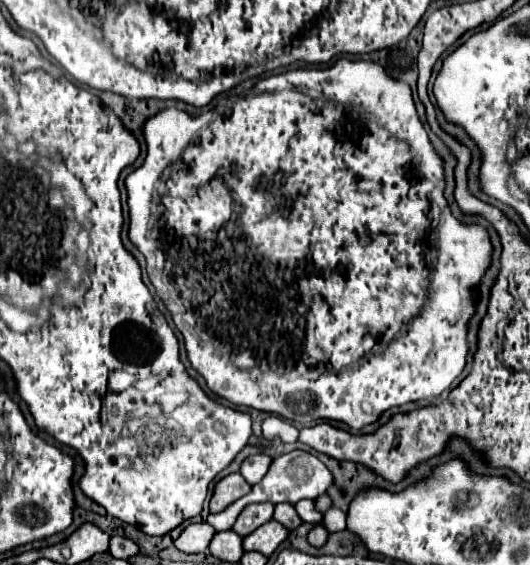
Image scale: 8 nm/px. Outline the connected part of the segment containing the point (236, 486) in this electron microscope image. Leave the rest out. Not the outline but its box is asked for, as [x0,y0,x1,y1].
[209,474,251,512]

